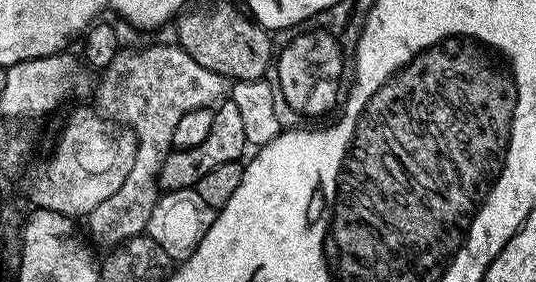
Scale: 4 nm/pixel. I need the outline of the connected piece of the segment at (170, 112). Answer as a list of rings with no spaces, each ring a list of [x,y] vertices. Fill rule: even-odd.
[[[171,44],[148,45],[145,49],[121,48],[120,52],[114,55],[111,63],[99,74],[100,82],[97,85],[95,82],[94,85],[95,108],[105,118],[131,129],[133,135],[136,136],[134,165],[130,167],[122,187],[118,187],[118,191],[114,191],[114,195],[110,195],[106,203],[98,203],[98,207],[94,207],[94,211],[90,211],[86,218],[86,224],[93,239],[98,244],[106,246],[106,249],[118,246],[132,237],[141,236],[147,230],[150,211],[154,211],[156,199],[162,192],[158,178],[162,163],[168,158],[173,148],[172,136],[175,127],[184,115],[196,108],[215,106],[226,93],[226,79],[222,75],[202,67],[202,63],[194,63],[194,59],[190,59],[190,55],[186,55],[186,51],[180,48],[179,44]]]

